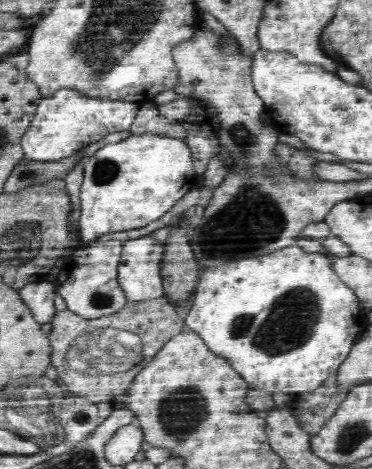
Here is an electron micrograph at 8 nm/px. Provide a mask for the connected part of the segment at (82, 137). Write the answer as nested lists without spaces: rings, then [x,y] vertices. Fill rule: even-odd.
[[[60,90],[52,98],[43,98],[37,107],[31,125],[20,141],[24,148],[23,161],[59,161],[103,140],[107,134],[129,130],[138,109],[138,105],[124,100],[90,99],[72,90]]]

